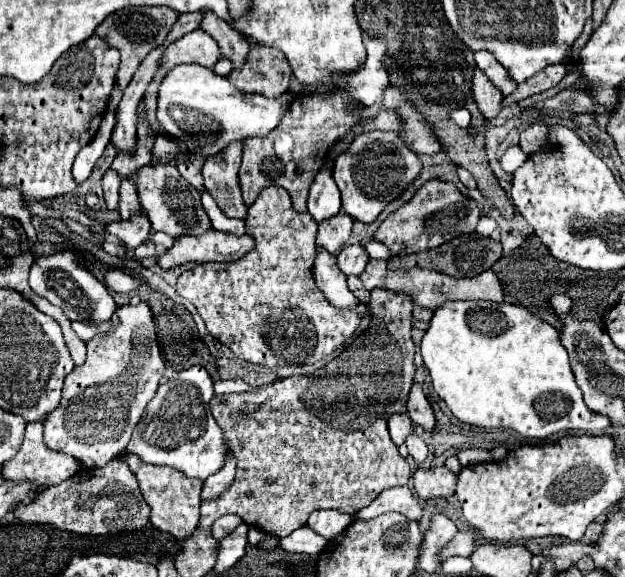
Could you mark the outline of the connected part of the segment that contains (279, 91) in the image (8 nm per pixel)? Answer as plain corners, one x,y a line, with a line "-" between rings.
252,47
244,69
232,71
228,81
244,93
260,93
276,99
288,91
292,71
282,51
272,47

